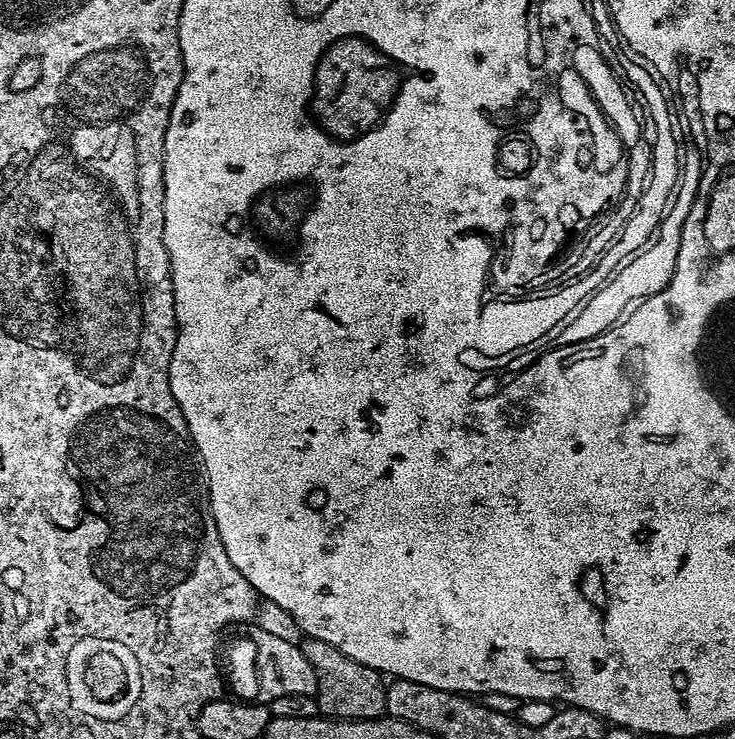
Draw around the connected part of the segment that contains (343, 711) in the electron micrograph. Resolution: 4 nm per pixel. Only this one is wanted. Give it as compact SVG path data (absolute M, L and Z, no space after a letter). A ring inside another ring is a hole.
M305 639L300 644L306 662L316 671L316 704L325 717L333 720L378 720L386 712L386 680L378 670L354 662L330 642Z

